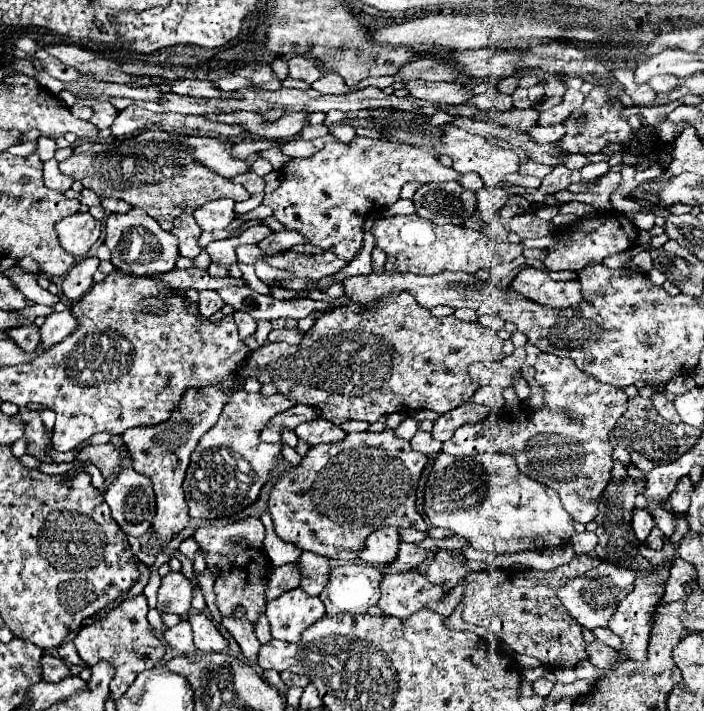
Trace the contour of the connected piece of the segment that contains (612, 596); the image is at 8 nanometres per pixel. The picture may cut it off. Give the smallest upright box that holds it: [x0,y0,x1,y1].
[558,563,636,629]

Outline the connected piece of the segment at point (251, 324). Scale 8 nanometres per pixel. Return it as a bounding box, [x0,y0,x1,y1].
[234,311,256,339]

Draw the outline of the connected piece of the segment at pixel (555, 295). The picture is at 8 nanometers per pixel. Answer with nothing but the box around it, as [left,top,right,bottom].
[510,267,582,307]

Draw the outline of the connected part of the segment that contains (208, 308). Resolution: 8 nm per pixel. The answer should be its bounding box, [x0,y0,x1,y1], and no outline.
[200,291,224,317]

